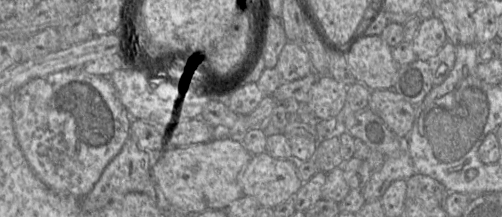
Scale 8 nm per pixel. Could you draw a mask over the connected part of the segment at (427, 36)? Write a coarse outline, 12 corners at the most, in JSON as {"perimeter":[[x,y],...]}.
{"perimeter":[[424,19],[411,41],[428,61],[448,42],[443,23]]}

